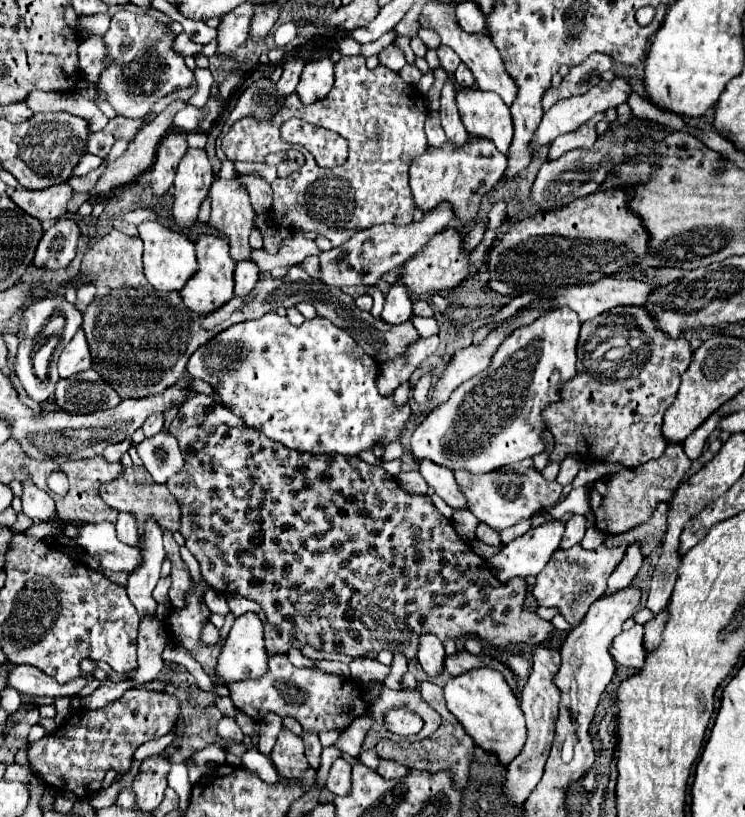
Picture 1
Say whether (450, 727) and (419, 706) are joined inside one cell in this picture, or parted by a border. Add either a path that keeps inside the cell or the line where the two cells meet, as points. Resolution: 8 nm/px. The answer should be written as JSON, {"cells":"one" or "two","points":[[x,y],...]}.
{"cells":"two","points":[[379,743],[383,739],[390,739],[390,741],[395,743],[421,742],[441,726],[441,716],[435,708],[432,708],[422,698],[419,689]]}

